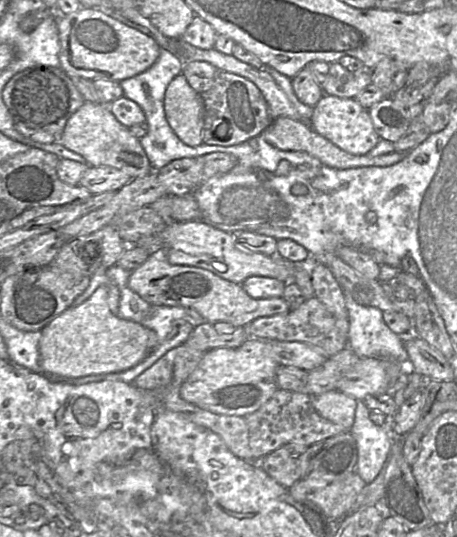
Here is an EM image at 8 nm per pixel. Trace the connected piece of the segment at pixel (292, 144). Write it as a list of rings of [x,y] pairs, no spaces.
[[[285,116],[273,120],[272,124],[263,132],[263,138],[266,142],[280,150],[306,152],[317,158],[322,164],[339,170],[366,166],[391,166],[403,160],[410,153],[410,151],[401,151],[377,157],[353,155],[340,149],[331,141],[318,134],[308,123]]]

